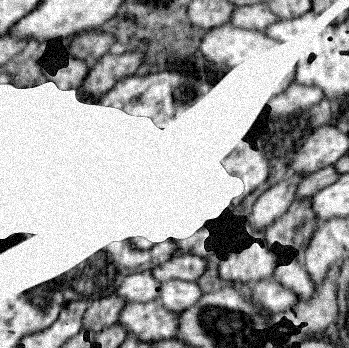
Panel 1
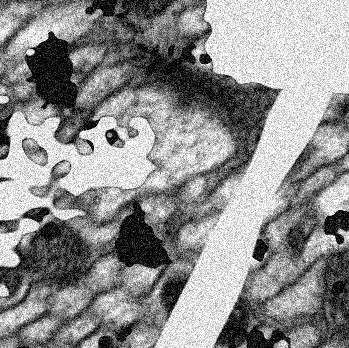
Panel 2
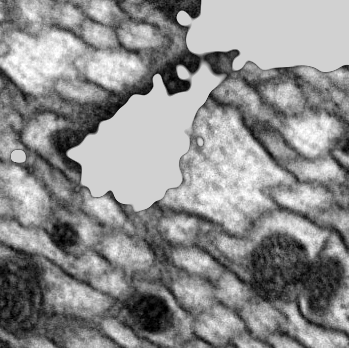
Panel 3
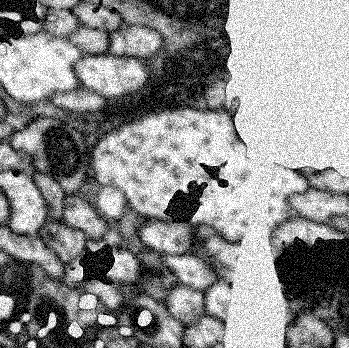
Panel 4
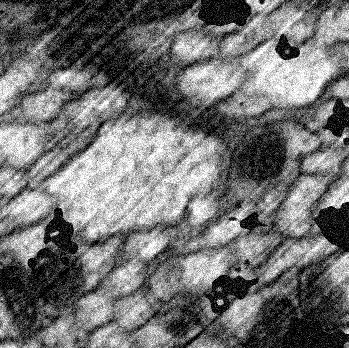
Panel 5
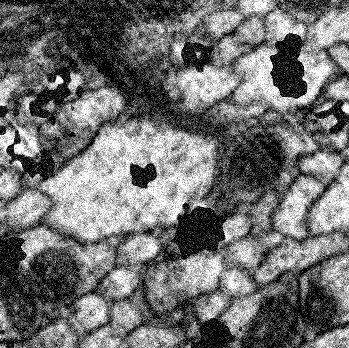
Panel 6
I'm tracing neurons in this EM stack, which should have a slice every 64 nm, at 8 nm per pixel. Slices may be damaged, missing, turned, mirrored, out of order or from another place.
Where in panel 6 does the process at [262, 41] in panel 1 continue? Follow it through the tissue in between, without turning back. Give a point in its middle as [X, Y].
[191, 91]

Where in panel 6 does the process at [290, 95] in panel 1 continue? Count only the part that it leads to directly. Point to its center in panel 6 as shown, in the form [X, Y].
[226, 112]

